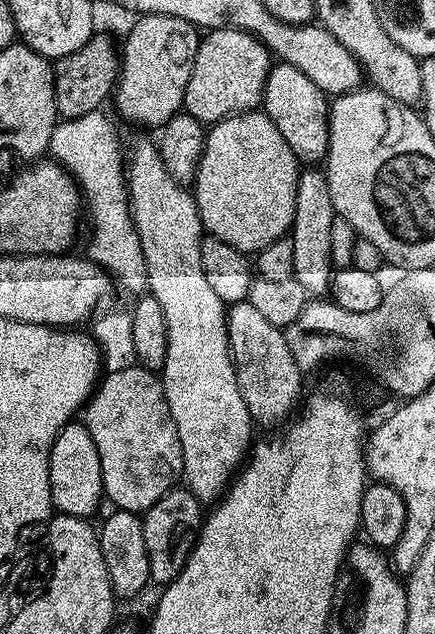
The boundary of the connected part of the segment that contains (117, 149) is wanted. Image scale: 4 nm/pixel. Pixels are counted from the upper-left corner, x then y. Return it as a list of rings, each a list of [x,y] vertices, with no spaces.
[[[98,109],[83,117],[58,122],[51,133],[48,154],[60,163],[77,181],[87,219],[93,222],[93,240],[89,243],[88,258],[113,276],[118,288],[141,293],[149,278],[139,245],[139,233],[129,215],[127,163],[123,158],[123,139],[117,136],[113,123]]]

